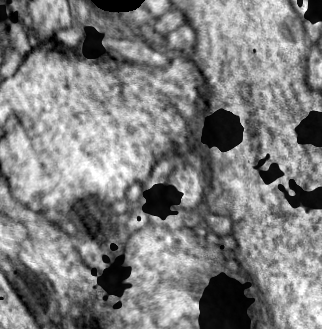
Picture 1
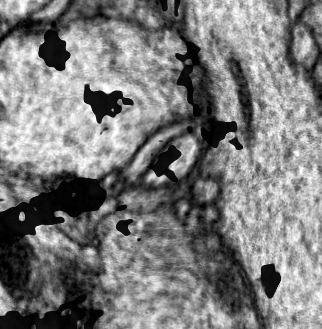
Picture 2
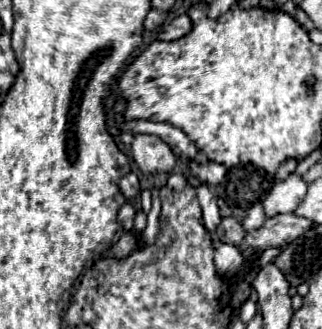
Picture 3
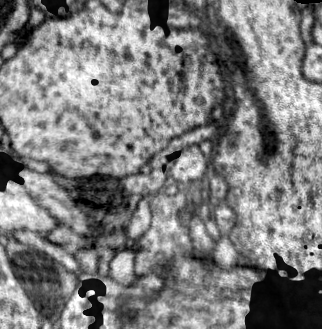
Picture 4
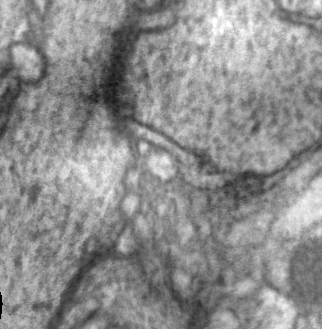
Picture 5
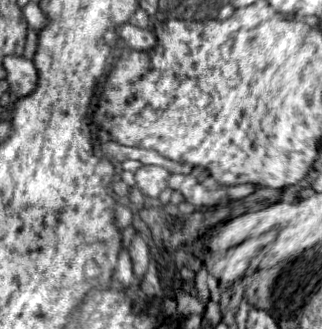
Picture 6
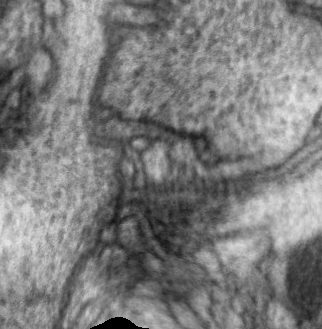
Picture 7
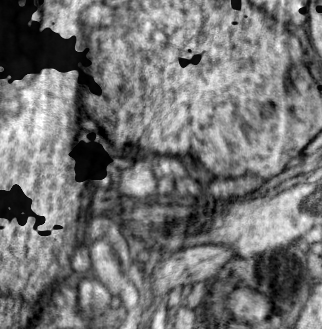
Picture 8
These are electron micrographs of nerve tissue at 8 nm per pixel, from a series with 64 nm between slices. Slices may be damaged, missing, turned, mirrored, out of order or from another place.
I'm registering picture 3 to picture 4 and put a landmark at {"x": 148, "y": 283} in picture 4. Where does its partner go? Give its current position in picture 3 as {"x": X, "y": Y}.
{"x": 199, "y": 283}

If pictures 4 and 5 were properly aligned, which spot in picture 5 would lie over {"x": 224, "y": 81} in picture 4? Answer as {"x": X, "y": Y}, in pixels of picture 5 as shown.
{"x": 122, "y": 81}

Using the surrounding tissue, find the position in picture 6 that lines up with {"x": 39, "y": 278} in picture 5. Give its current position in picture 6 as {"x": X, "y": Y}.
{"x": 39, "y": 291}

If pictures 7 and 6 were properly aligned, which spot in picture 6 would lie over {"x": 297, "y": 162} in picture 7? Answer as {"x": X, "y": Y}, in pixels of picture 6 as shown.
{"x": 310, "y": 181}

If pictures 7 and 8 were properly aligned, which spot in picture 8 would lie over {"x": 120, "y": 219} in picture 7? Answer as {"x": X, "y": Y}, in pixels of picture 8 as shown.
{"x": 92, "y": 240}

